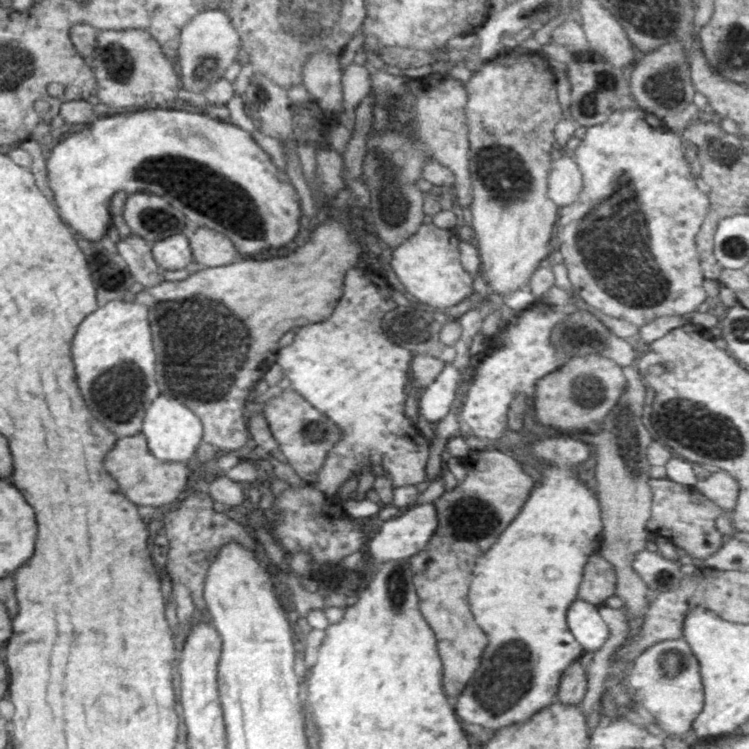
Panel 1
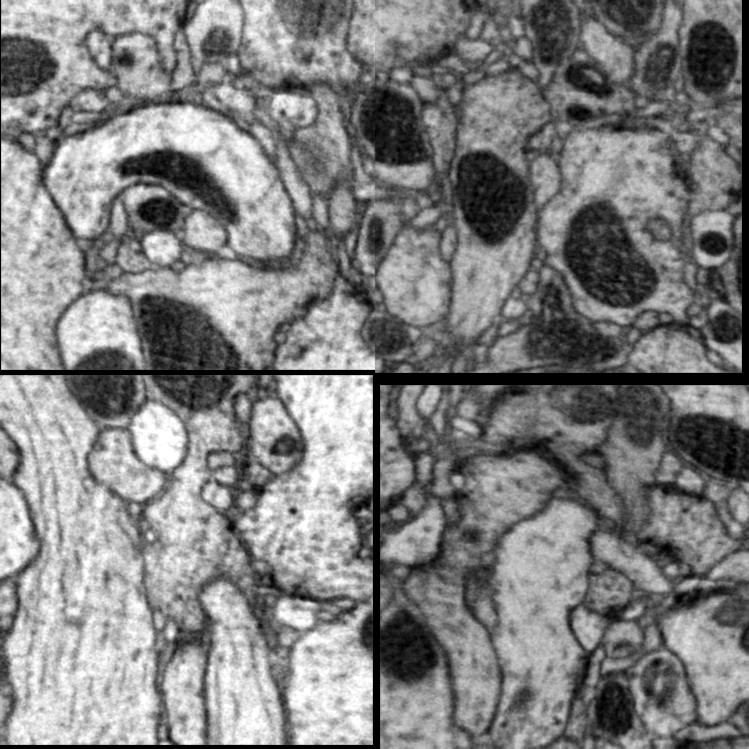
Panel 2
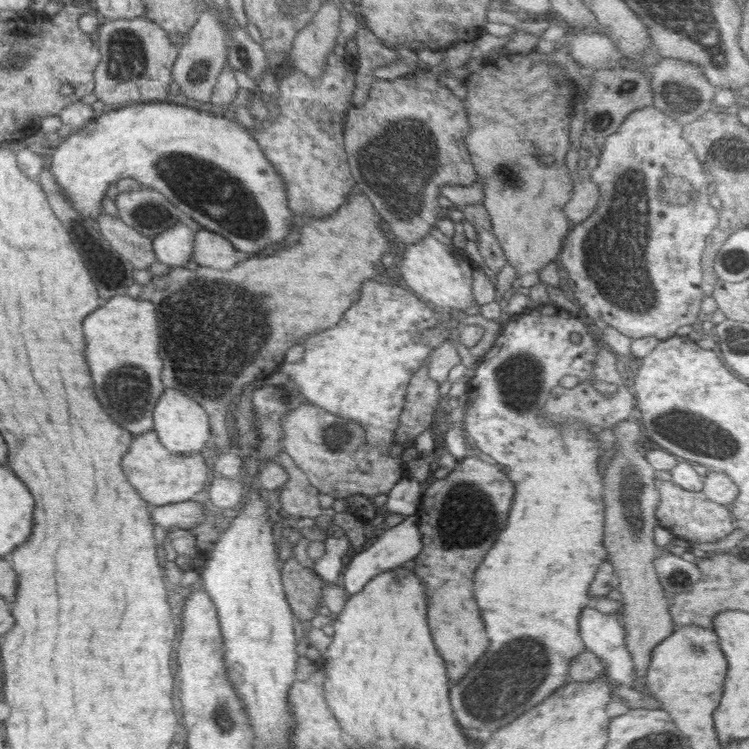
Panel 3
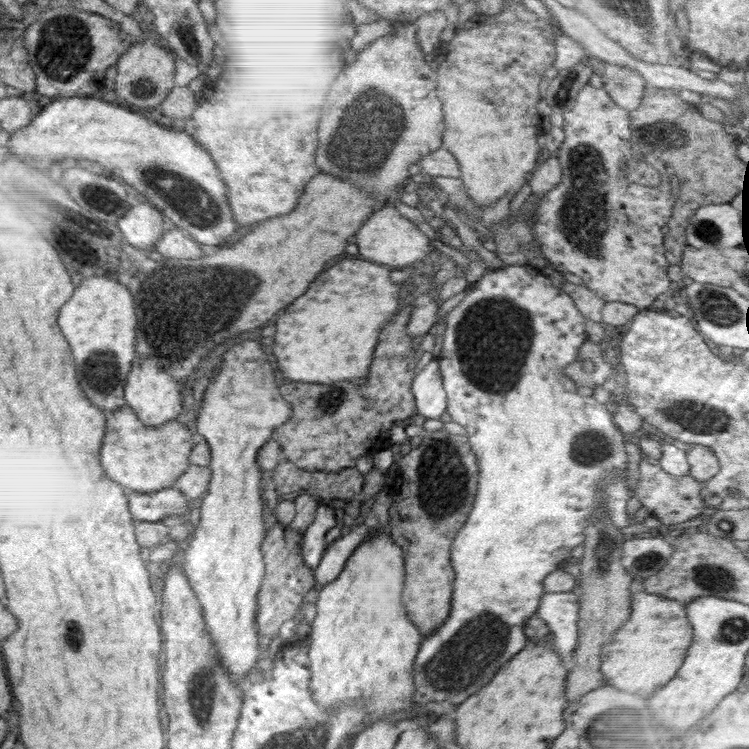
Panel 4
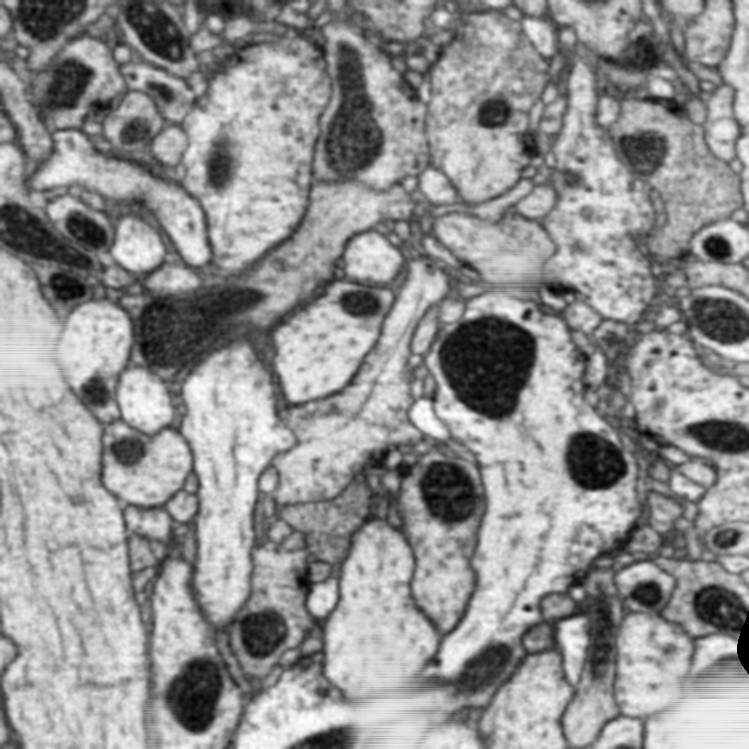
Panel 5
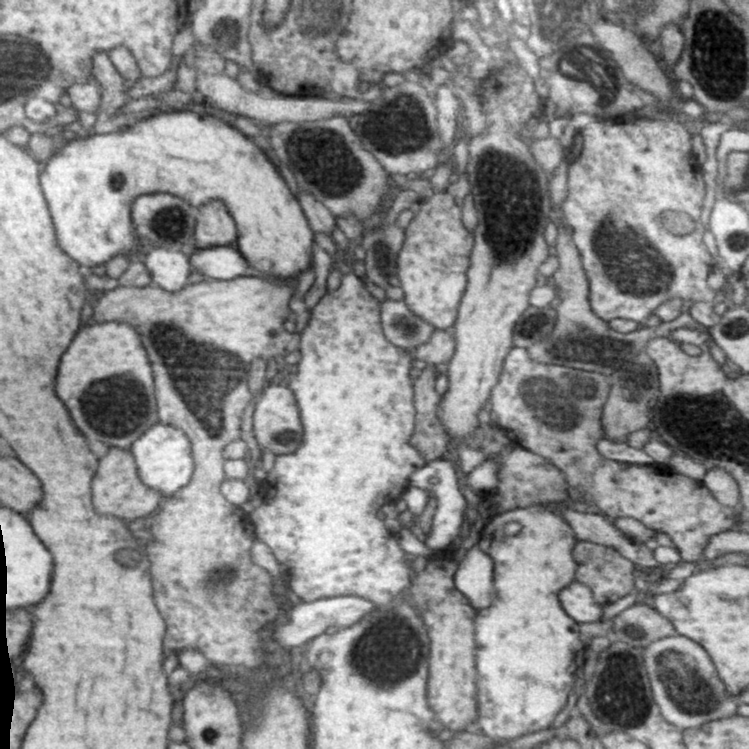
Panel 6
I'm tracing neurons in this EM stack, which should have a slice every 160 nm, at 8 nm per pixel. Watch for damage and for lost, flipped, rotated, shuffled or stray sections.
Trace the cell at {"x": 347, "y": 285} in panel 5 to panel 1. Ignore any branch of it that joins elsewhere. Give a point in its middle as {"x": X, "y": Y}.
{"x": 347, "y": 368}

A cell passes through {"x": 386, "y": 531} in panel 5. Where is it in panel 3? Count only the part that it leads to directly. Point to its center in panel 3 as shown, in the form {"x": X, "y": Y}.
{"x": 386, "y": 684}

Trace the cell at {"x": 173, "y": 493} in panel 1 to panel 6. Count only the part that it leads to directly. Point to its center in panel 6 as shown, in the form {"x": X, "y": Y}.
{"x": 117, "y": 489}

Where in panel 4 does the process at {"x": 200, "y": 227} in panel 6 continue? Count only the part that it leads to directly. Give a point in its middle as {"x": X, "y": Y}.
{"x": 177, "y": 244}

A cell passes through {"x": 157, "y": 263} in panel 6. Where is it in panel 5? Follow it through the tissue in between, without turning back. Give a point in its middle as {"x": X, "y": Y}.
{"x": 139, "y": 247}

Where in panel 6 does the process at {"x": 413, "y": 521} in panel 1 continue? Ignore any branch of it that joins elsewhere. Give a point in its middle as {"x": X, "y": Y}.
{"x": 440, "y": 477}

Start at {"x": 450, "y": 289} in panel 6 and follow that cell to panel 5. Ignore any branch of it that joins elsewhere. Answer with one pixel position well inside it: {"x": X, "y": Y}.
{"x": 372, "y": 256}

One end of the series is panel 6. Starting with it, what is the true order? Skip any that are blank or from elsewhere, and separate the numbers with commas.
6, 2, 1, 3, 4, 5

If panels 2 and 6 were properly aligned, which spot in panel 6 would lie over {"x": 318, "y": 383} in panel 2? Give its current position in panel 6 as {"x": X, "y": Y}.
{"x": 339, "y": 374}

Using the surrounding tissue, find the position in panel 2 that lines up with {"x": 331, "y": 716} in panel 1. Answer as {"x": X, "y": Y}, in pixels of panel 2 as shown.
{"x": 317, "y": 711}

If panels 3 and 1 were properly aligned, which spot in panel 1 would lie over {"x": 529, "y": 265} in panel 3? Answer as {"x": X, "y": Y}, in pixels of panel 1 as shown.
{"x": 523, "y": 250}

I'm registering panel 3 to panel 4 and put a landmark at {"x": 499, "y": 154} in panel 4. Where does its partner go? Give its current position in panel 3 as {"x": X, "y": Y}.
{"x": 537, "y": 190}

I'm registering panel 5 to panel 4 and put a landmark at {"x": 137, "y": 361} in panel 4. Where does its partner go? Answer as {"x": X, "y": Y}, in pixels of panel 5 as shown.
{"x": 127, "y": 388}

